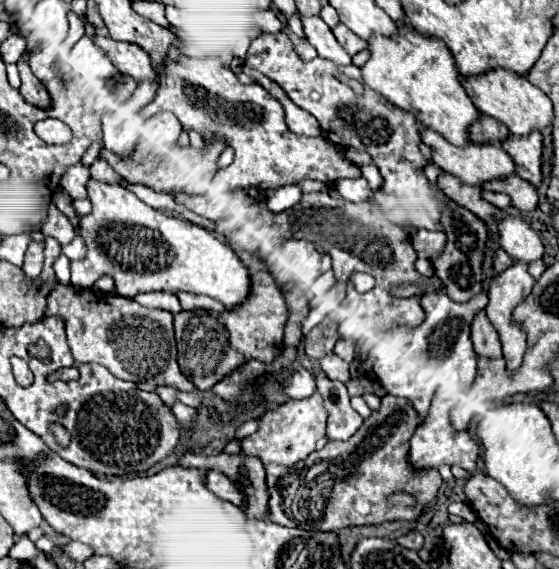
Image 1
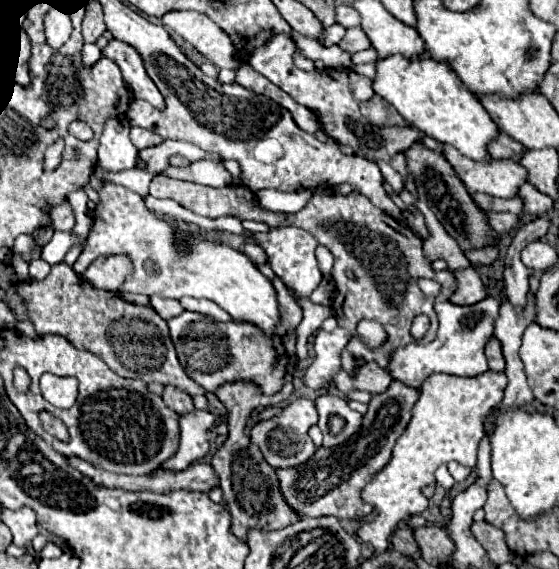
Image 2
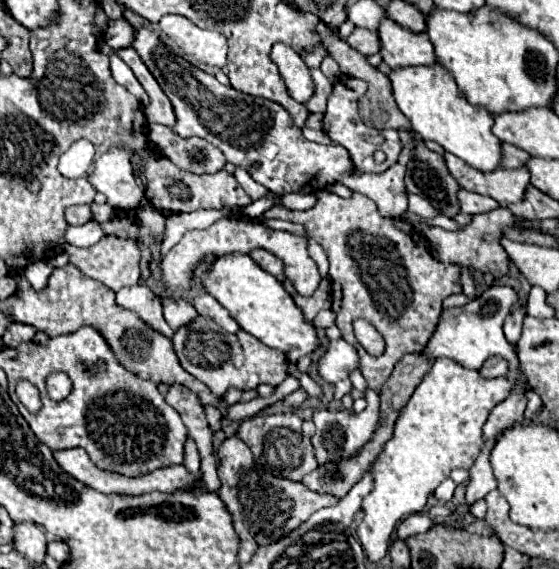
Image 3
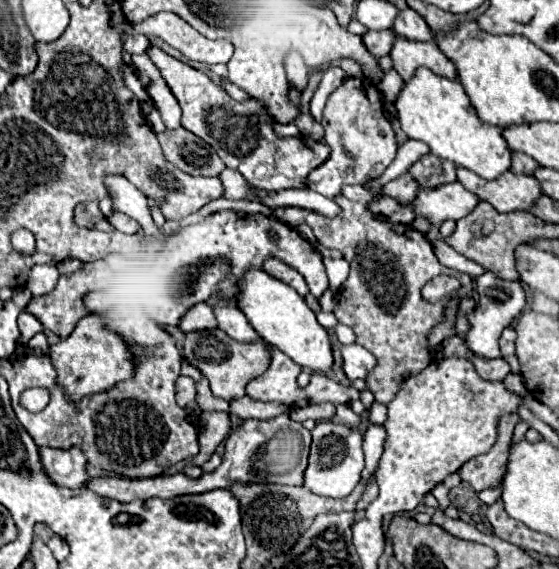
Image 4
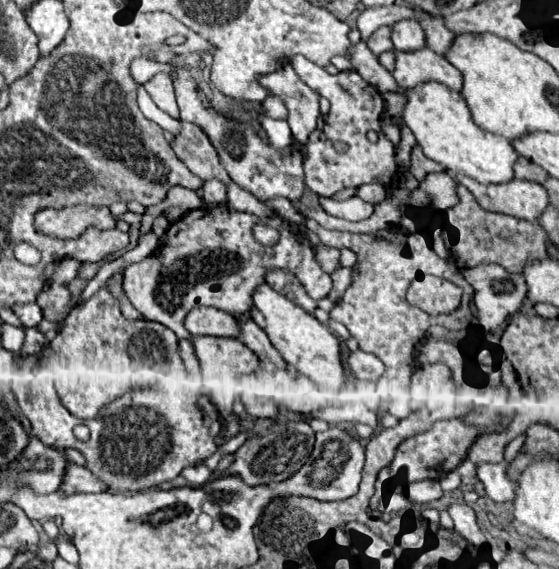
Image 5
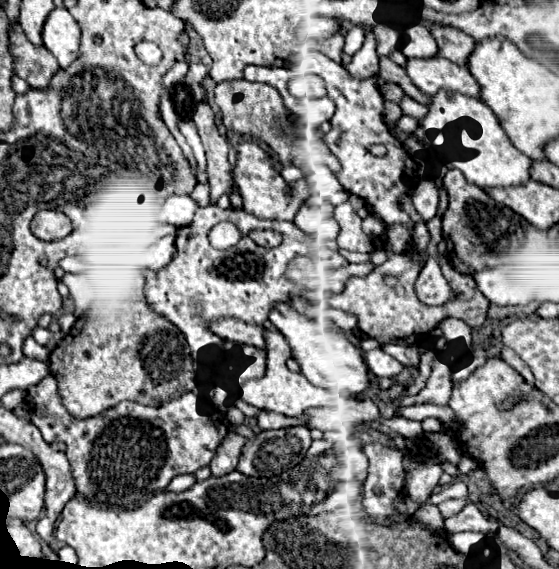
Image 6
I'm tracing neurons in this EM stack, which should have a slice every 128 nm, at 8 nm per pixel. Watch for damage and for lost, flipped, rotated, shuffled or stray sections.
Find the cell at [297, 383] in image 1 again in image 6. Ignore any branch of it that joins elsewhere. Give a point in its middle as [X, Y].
[385, 366]

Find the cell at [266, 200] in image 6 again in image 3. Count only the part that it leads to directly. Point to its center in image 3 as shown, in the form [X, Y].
[241, 126]

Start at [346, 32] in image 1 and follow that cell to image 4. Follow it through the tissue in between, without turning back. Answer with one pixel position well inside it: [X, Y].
[380, 43]

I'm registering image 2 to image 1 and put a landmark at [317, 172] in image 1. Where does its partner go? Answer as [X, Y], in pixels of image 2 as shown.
[320, 175]

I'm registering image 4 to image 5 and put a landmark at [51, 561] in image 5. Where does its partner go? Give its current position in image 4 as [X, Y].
[45, 561]

